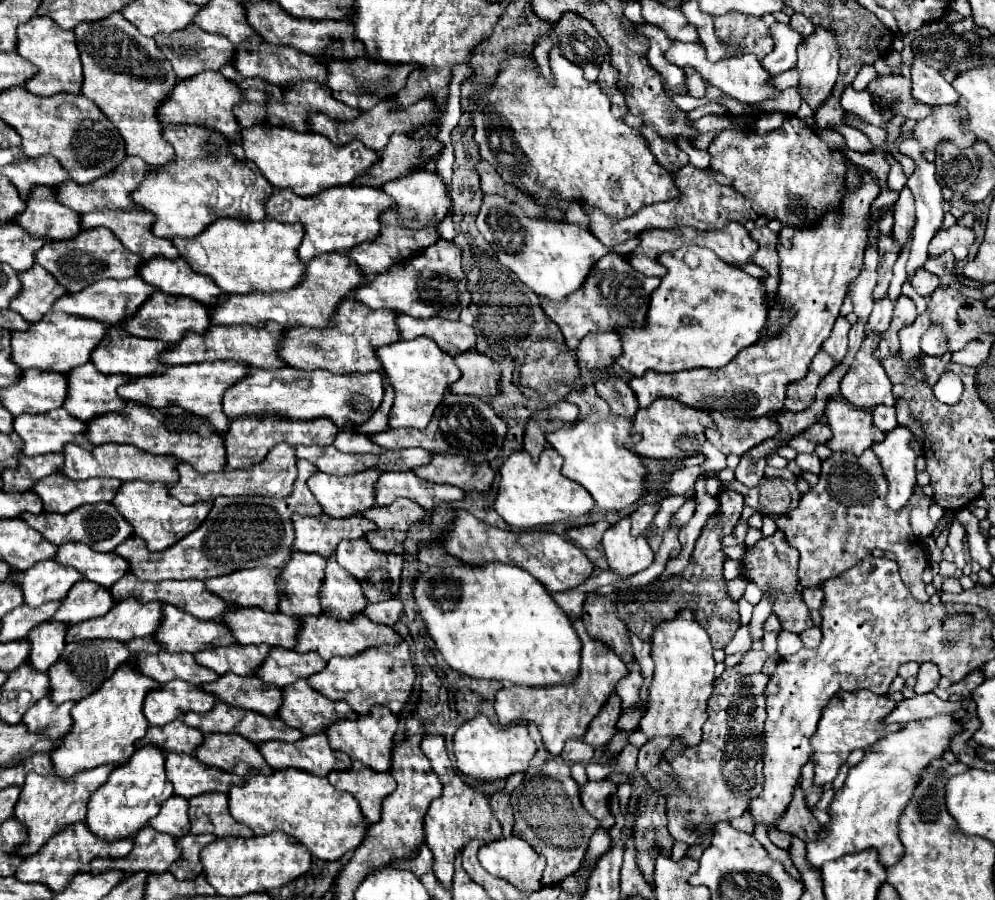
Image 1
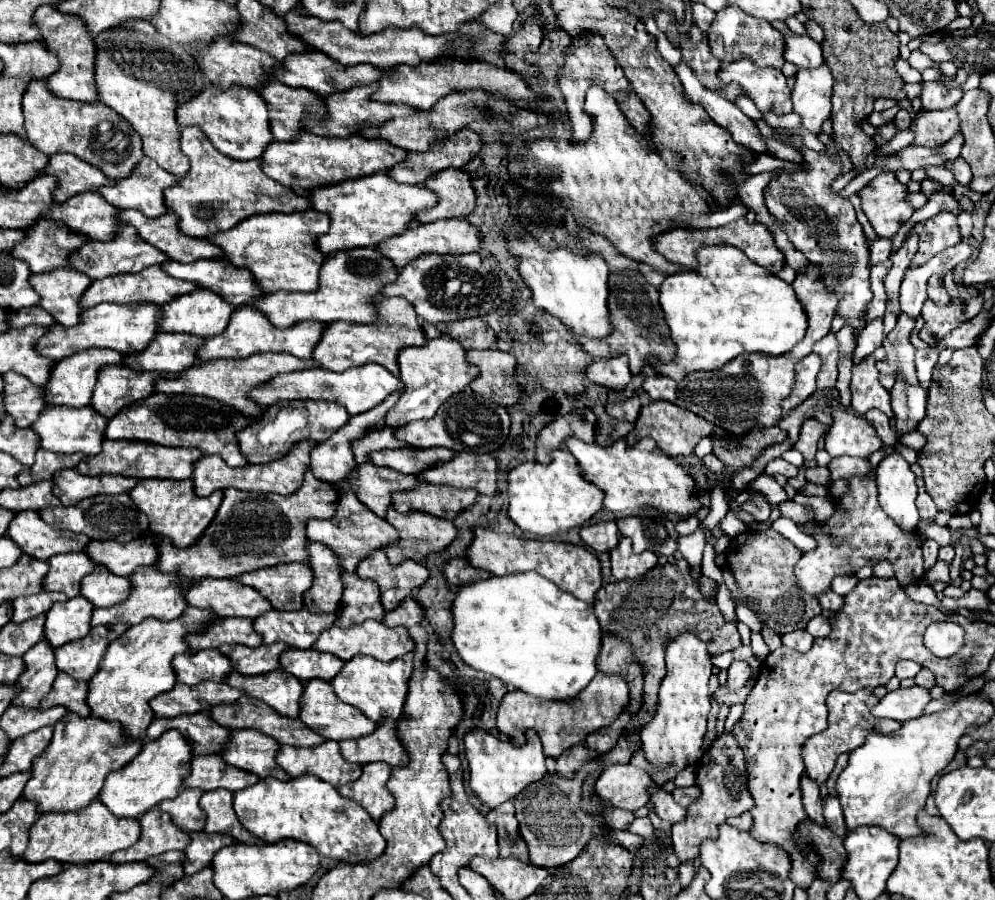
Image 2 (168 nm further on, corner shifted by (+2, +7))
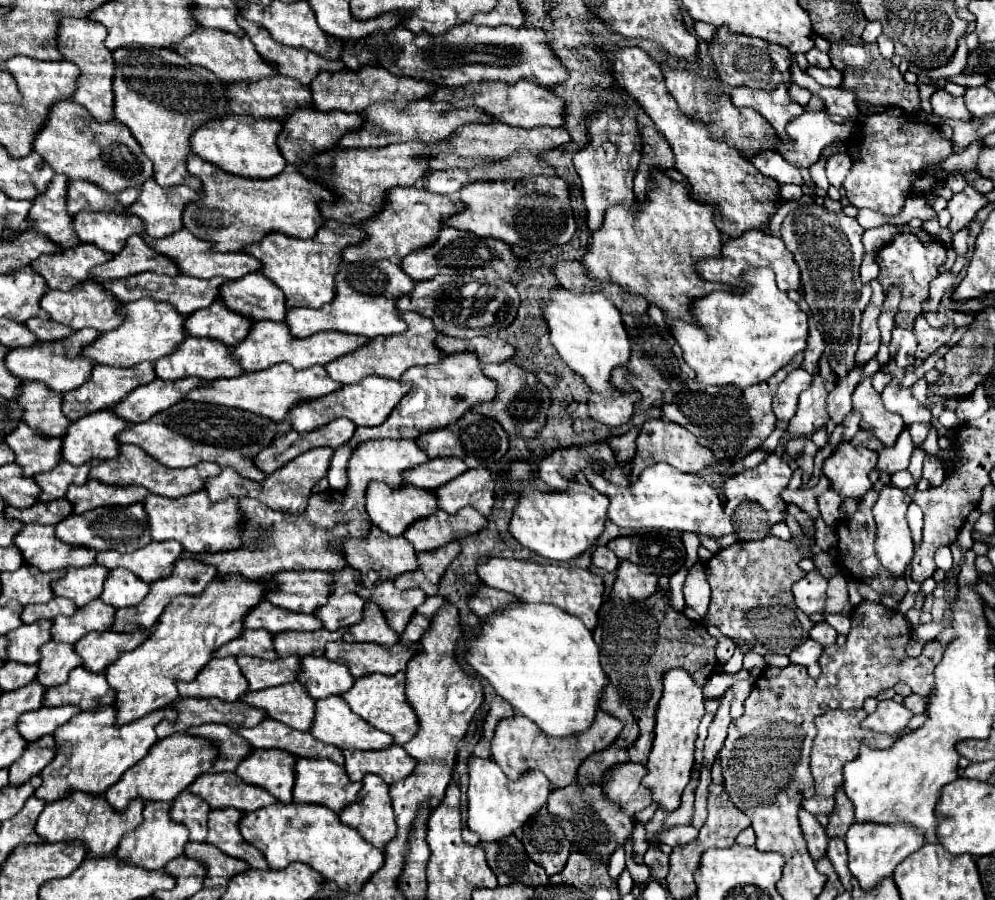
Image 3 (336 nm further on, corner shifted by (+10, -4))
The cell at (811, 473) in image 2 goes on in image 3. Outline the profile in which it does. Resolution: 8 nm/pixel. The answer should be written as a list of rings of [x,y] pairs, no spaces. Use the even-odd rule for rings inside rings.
[[[828,490],[826,494],[822,494],[822,498],[818,498],[822,520],[828,526],[836,526],[836,522],[840,520],[840,504],[842,504],[842,498],[834,490]]]

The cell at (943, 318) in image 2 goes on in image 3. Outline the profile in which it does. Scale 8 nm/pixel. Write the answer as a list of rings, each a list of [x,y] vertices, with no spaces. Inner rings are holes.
[[[918,316],[914,322],[914,334],[918,342],[916,358],[924,360],[932,356],[932,352],[936,352],[940,346],[944,346],[950,340],[954,331],[955,327],[951,324],[944,328],[932,328],[924,316]]]

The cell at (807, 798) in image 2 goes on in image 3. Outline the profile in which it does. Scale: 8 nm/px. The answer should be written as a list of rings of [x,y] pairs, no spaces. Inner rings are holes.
[[[800,810],[800,824],[804,830],[804,838],[808,842],[808,852],[814,860],[822,860],[826,856],[826,846],[828,846],[828,836],[826,830],[820,826],[820,822],[808,814],[806,810]]]

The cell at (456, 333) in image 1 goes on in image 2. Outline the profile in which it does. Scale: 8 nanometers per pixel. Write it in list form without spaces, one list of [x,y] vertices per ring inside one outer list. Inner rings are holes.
[[[470,317],[454,323],[424,323],[422,325],[426,339],[434,339],[446,331],[446,335],[454,341],[460,341],[464,349],[492,349],[496,345],[496,335],[494,331],[480,319],[480,317]]]

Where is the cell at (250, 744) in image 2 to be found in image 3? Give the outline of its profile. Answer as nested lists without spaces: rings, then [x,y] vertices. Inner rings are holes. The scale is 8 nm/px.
[[[254,750],[238,768],[236,774],[250,784],[266,788],[280,802],[292,802],[296,756],[286,750]]]

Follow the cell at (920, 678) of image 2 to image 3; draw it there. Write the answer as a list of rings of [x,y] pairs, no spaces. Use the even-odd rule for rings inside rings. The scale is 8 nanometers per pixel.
[[[910,694],[906,700],[904,700],[904,706],[912,712],[912,714],[922,714],[926,712],[926,698],[918,696],[918,694]]]

